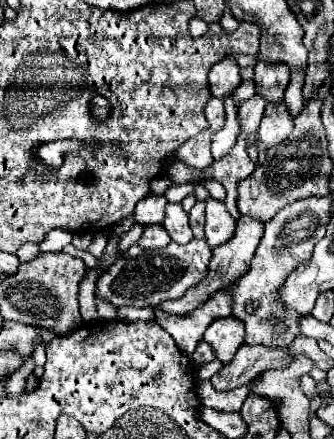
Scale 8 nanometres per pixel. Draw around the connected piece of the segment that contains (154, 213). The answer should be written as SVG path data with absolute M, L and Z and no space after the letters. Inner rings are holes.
M149 194L149 196L145 196L143 200L139 200L139 204L135 206L133 222L135 222L135 224L141 224L141 226L159 224L159 222L163 222L165 206L167 206L167 198L165 198L165 196Z

